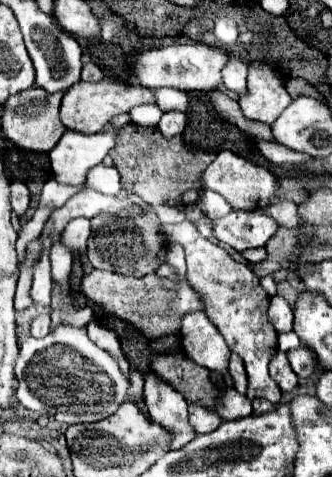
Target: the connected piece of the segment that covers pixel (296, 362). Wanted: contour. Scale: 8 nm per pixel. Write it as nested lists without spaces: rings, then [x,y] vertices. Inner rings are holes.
[[[301,346],[301,348],[289,350],[289,352],[287,352],[287,358],[289,358],[289,364],[291,364],[293,372],[295,372],[299,378],[307,378],[307,376],[313,374],[315,360],[313,360],[313,354],[311,354],[309,348]]]

